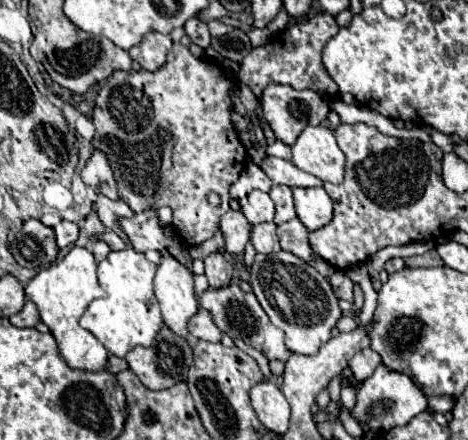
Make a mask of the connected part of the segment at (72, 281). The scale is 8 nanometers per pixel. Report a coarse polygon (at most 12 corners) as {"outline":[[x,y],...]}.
{"outline":[[73,246],[41,270],[25,296],[63,360],[105,368],[107,350],[79,326],[95,296],[97,262]]}

